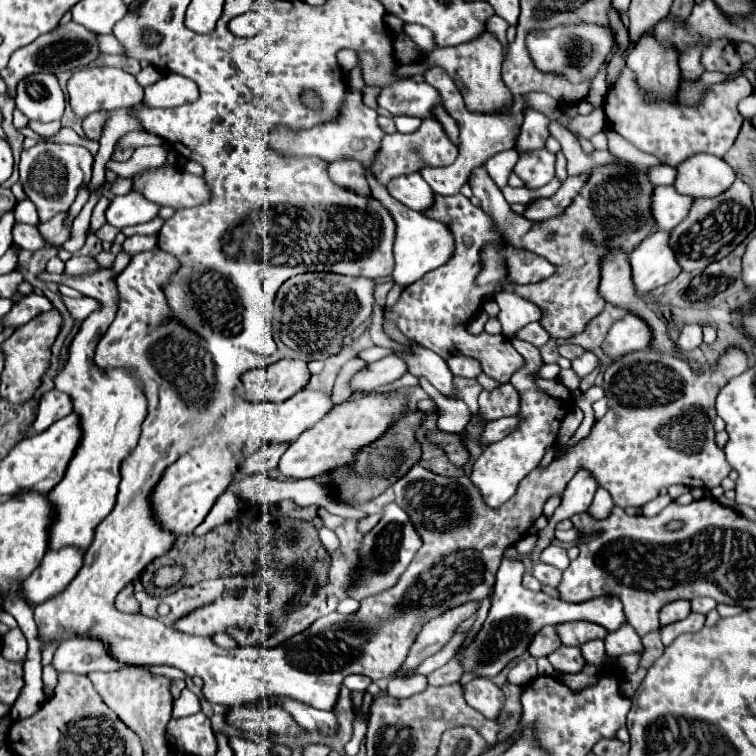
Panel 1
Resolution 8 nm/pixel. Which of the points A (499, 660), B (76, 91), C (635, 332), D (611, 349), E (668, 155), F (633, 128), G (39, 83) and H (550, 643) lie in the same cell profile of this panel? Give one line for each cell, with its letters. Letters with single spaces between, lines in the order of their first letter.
A
B
C D
E F
G
H

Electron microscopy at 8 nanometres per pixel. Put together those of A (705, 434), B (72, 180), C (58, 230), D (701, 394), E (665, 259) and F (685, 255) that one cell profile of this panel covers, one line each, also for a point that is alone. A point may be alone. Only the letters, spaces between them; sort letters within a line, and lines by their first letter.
A D
B
C
E
F

